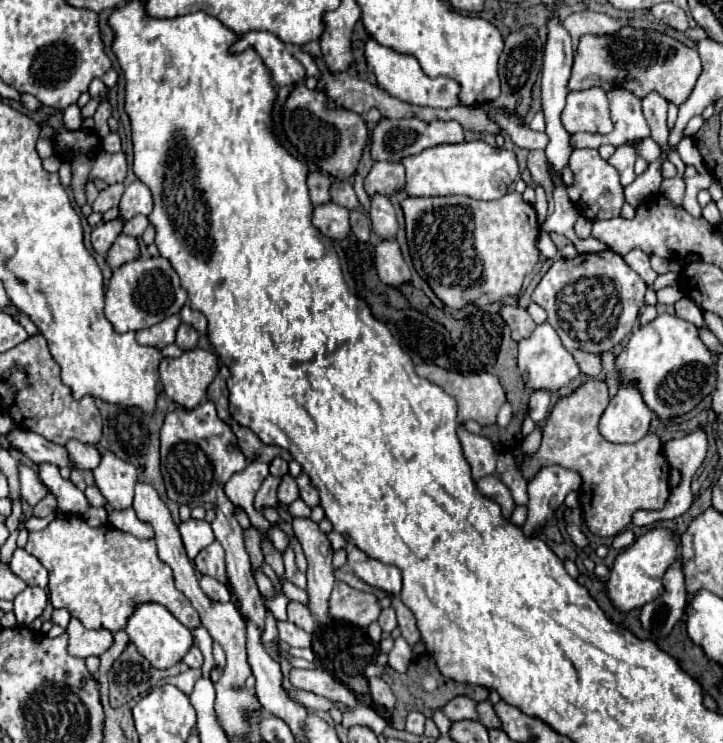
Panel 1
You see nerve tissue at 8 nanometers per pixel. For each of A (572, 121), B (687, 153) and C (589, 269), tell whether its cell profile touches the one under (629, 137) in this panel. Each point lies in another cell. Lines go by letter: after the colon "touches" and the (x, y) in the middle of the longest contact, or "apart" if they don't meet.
A: touches (610, 114)
B: apart
C: apart

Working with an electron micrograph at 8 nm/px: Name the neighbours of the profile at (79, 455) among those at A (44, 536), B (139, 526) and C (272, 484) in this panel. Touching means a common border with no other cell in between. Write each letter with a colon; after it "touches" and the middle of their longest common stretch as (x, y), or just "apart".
A: apart
B: apart
C: apart

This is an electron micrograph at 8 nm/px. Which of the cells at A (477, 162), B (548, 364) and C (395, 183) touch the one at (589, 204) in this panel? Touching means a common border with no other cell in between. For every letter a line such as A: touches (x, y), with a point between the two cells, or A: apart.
A: apart
B: apart
C: apart

